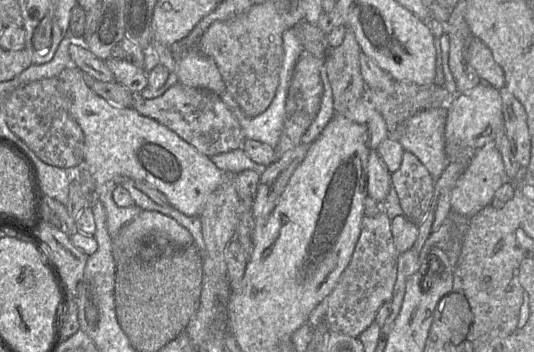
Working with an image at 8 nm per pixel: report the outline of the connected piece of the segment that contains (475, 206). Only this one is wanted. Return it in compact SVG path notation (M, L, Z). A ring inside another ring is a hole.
M494 142L477 149L451 193L451 210L473 217L490 205L495 192L508 180Z

